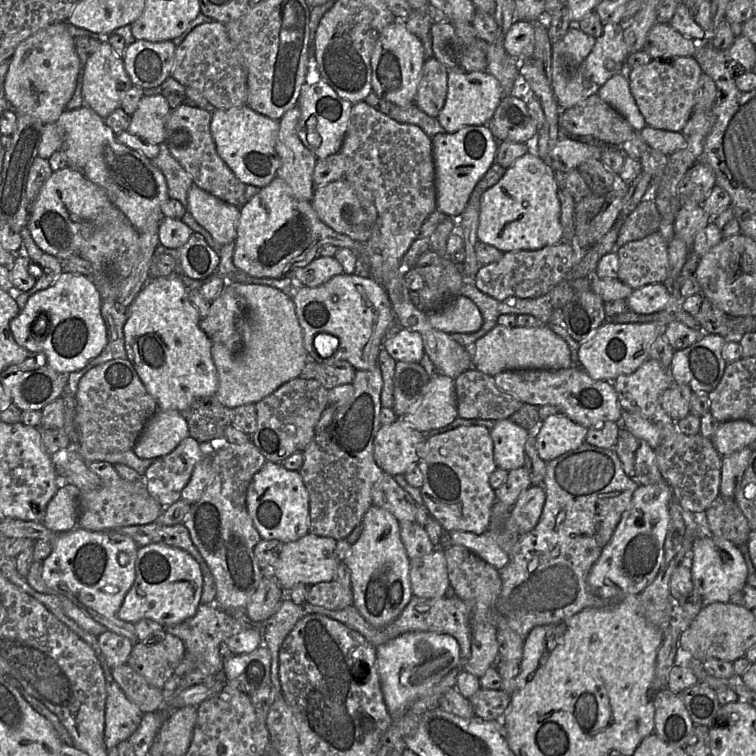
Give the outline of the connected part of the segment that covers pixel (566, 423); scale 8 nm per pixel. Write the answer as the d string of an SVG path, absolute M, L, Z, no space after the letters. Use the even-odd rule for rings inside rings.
M563 414L547 417L533 433L539 457L549 462L578 448L585 441L587 430Z

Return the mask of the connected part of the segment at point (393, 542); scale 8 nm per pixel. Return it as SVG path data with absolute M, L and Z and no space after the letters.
M372 504L362 526L362 534L344 562L351 571L353 606L372 626L382 628L393 622L412 598L410 560L400 537L400 524L388 510Z

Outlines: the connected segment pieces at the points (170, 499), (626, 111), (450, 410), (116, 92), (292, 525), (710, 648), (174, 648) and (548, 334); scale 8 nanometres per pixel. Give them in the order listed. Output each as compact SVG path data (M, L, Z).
M190 435L170 453L150 465L144 475L149 493L168 507L181 498L181 492L190 481L197 463L203 458L200 443Z
M626 72L612 76L600 87L597 95L619 112L636 132L640 132L647 126L630 91Z
M425 353L420 361L430 377L422 401L402 421L420 432L445 427L457 417L456 390L454 379L439 374L429 356Z
M100 41L84 66L82 96L85 105L105 120L121 107L126 91L133 86L124 66L108 42Z
M266 461L254 474L246 497L248 513L261 539L292 542L309 533L309 493L297 470L288 470L281 463Z
M730 602L706 606L691 622L681 627L679 646L701 662L717 658L733 663L744 657L749 648L749 610Z
M166 633L158 643L134 643L127 664L151 685L162 690L184 655L183 641Z
M496 324L471 349L473 367L489 376L496 376L506 370L545 369L558 370L572 366L571 354L563 338L554 333L547 325L537 327L506 328Z

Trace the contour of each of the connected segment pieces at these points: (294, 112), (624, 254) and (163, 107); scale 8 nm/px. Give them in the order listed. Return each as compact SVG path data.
M296 105L279 119L275 148L280 165L276 176L289 185L297 199L312 202L315 190L313 172L317 157L303 145L297 135L300 115L300 108Z
M656 232L620 247L617 251L617 279L633 290L649 284L663 283L669 271L668 244Z
M144 94L136 111L131 115L127 131L150 143L161 144L166 139L165 122L170 111L165 96Z

